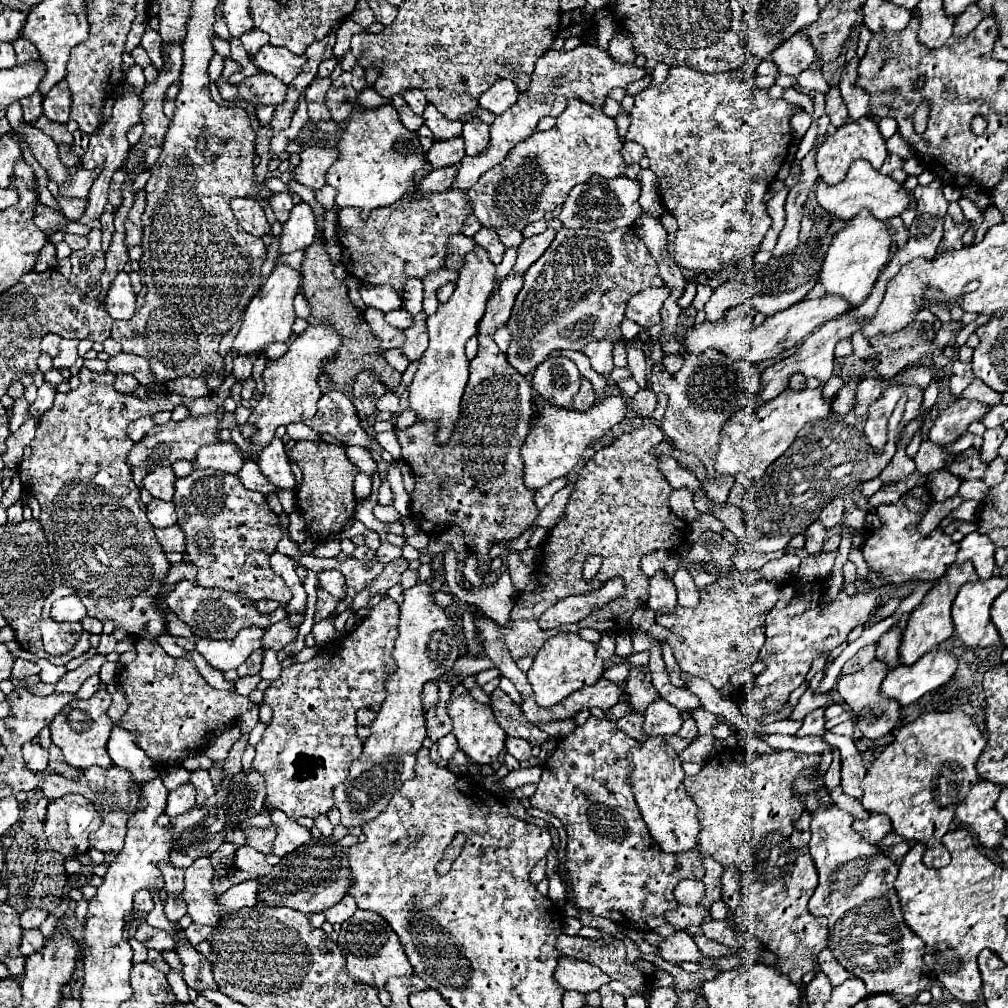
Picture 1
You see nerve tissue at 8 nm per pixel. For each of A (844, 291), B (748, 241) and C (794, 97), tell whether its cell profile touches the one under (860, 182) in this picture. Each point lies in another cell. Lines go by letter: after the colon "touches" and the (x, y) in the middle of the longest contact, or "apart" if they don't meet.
A: touches (869, 213)
B: apart
C: apart

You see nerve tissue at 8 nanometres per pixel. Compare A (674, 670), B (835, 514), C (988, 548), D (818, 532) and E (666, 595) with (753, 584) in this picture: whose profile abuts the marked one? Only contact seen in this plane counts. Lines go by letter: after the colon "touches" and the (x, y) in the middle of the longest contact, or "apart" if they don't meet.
A: touches (673, 655)
B: apart
C: apart
D: apart
E: touches (668, 614)

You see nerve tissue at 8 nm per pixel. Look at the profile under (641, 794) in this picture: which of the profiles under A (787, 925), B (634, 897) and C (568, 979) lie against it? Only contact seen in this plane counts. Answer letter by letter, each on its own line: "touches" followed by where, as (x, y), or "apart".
A: touches (698, 810)
B: touches (641, 814)
C: apart

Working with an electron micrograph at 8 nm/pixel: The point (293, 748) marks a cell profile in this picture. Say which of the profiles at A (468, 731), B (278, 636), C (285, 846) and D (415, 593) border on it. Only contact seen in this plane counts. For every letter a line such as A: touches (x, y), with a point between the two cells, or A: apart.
A: apart
B: apart
C: touches (284, 812)
D: touches (391, 655)

